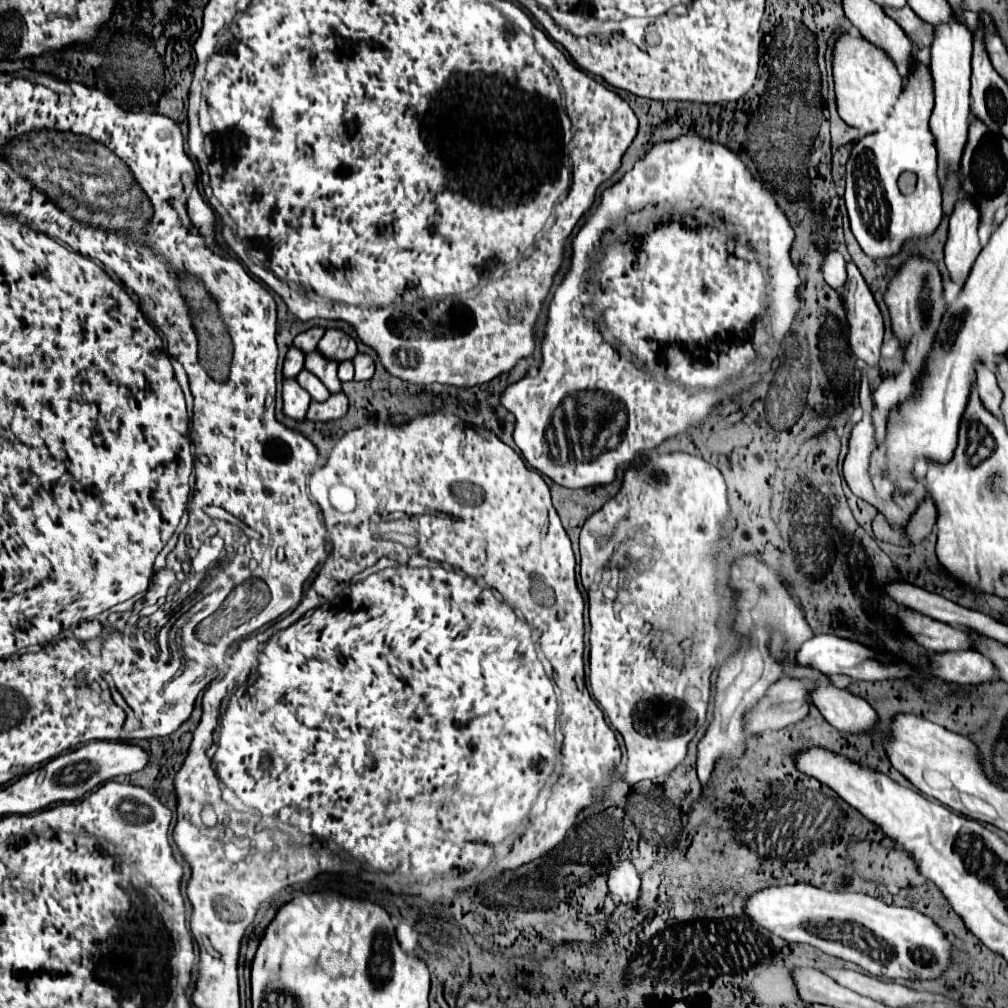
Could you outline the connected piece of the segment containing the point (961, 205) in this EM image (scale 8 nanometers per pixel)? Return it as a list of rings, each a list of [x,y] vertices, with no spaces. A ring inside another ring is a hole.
[[[961,195],[951,215],[949,239],[945,243],[945,265],[953,283],[957,283],[959,287],[963,287],[981,251],[977,239],[977,227],[979,227],[977,207],[969,197]]]

